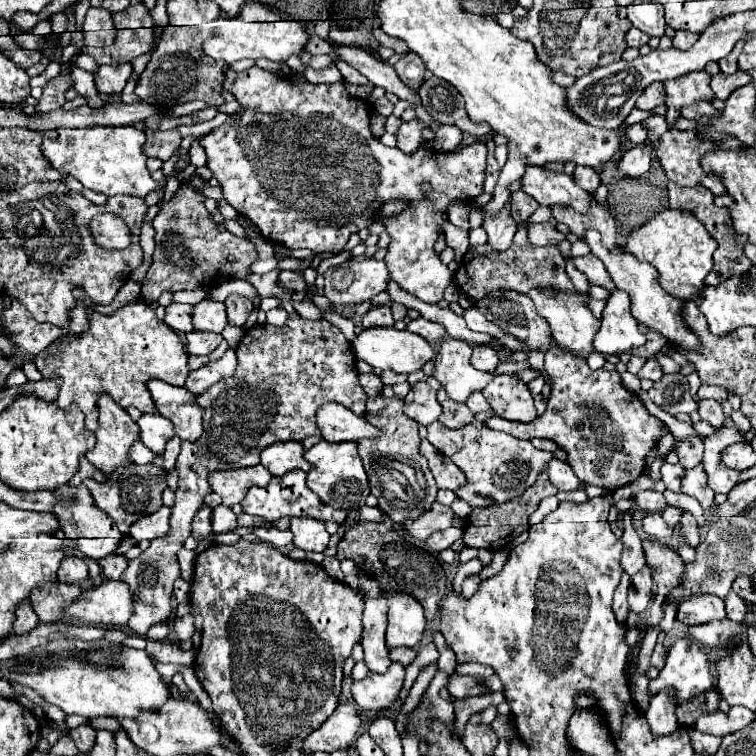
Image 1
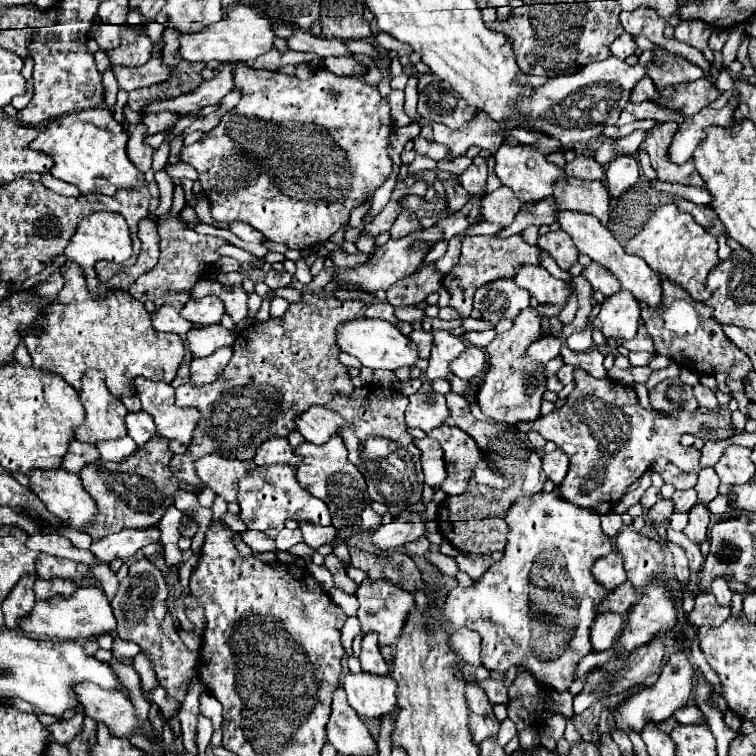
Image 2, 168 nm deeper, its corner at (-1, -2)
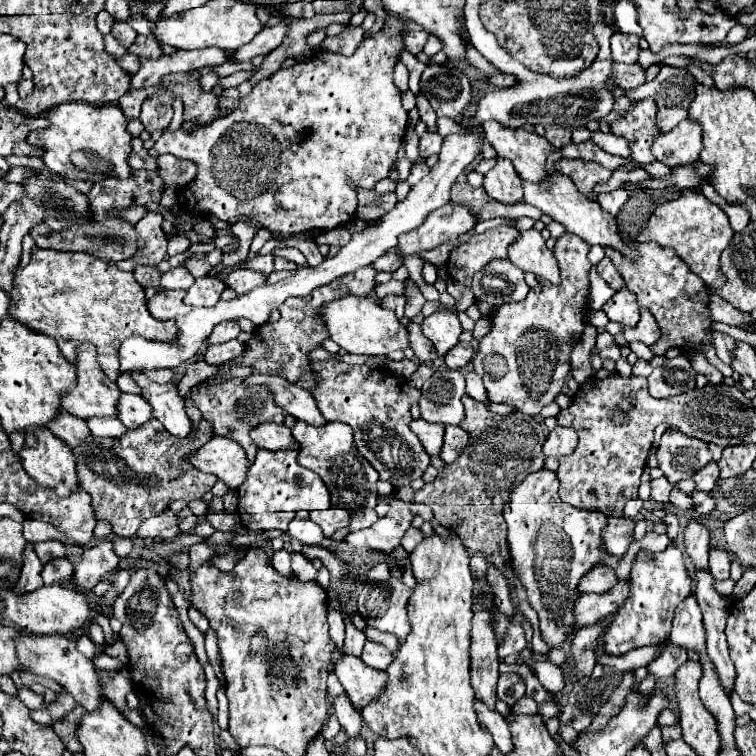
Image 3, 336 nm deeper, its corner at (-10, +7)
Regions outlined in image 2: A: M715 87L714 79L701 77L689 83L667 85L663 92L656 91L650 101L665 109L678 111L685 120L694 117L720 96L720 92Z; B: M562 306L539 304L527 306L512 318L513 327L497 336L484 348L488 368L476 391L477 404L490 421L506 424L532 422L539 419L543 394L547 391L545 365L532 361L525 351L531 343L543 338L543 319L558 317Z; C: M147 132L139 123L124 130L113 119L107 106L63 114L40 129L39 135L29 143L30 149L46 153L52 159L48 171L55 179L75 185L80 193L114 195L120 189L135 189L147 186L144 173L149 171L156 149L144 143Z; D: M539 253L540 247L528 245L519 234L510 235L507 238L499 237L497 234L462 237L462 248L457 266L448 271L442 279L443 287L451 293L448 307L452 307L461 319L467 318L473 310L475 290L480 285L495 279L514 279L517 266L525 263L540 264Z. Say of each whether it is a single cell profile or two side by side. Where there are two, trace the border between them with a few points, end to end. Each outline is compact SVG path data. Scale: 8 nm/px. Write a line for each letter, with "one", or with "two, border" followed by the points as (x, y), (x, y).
A: one
B: one
C: two, border (128, 130), (128, 139), (125, 146), (126, 156), (143, 173)
D: one

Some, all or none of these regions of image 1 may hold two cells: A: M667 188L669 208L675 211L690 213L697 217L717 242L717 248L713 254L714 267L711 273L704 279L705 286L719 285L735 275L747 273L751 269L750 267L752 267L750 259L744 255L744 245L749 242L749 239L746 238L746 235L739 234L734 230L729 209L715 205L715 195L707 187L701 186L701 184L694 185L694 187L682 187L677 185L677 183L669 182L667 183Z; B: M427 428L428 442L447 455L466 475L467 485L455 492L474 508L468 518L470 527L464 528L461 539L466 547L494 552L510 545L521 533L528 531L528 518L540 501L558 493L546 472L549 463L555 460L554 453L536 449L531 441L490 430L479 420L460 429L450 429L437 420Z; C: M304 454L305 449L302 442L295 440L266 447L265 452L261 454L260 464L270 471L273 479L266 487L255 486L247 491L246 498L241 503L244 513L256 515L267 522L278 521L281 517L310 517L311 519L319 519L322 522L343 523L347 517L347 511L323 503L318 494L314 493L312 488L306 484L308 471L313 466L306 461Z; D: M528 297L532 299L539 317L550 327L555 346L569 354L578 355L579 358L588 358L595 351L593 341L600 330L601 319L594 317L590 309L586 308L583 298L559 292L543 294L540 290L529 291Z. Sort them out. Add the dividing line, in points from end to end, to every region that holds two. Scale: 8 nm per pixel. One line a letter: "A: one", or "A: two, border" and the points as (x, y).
A: one
B: two, border (545, 471), (517, 497), (512, 497), (506, 502), (474, 508)
C: two, border (306, 474), (301, 469), (294, 468), (281, 475), (273, 476)
D: one

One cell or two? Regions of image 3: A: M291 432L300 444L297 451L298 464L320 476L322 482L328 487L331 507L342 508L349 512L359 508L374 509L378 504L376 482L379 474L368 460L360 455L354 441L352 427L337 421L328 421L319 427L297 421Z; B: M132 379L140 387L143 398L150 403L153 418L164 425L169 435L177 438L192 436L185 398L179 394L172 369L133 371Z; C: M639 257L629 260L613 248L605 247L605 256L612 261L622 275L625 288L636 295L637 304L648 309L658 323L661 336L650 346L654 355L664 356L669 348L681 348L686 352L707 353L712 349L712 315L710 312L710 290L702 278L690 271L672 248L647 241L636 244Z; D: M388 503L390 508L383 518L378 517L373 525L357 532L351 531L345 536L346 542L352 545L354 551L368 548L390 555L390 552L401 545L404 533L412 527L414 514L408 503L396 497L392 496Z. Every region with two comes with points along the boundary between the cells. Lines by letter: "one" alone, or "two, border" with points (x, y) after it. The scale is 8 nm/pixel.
A: one
B: two, border (140, 371), (158, 383), (172, 380)
C: one
D: one

